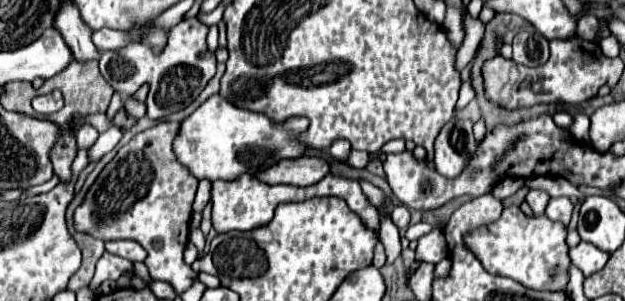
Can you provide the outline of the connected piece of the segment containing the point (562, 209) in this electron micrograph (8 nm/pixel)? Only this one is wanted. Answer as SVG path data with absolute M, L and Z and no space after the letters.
M552 198L548 202L548 208L546 208L546 216L550 220L564 222L566 226L568 226L568 222L572 218L572 212L574 212L574 204L570 202L570 198Z

